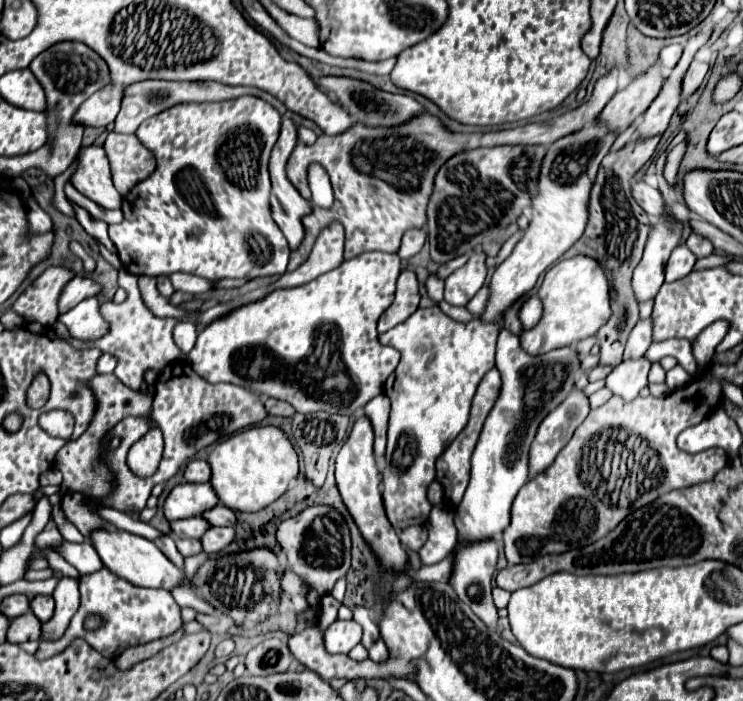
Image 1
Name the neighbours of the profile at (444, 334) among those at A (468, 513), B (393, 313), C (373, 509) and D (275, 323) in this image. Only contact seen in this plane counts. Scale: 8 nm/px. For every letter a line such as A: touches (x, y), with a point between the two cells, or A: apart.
A: touches (496, 345)
B: touches (398, 323)
C: touches (384, 504)
D: touches (397, 364)

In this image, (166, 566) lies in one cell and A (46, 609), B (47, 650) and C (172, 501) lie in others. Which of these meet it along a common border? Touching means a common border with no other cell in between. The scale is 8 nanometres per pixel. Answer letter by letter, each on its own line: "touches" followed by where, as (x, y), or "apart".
A: apart
B: touches (133, 583)
C: apart

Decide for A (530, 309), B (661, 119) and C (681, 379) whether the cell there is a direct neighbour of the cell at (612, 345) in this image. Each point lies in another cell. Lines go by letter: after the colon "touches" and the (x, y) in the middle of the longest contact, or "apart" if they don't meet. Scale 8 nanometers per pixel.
A: apart
B: touches (649, 136)
C: apart

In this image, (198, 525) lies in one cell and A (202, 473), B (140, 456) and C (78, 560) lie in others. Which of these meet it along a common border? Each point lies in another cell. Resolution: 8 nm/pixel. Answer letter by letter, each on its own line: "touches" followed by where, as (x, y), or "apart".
A: apart
B: apart
C: apart

